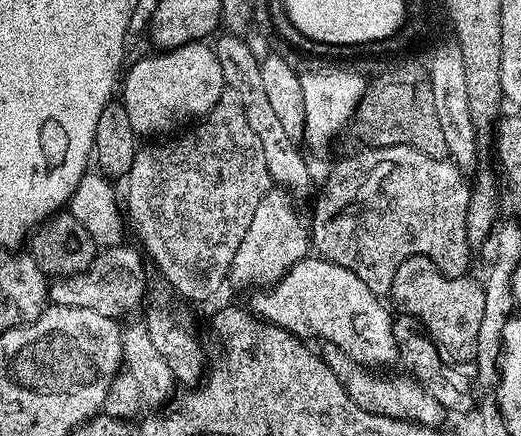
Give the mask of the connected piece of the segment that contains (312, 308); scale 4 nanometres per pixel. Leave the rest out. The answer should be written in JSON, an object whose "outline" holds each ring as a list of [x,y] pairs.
{"outline":[[[309,255],[294,263],[294,267],[290,267],[290,271],[286,271],[286,275],[282,275],[282,279],[275,285],[257,288],[253,293],[256,294],[246,302],[247,308],[263,321],[282,327],[295,337],[305,339],[317,337],[320,343],[336,345],[360,365],[380,367],[376,365],[392,365],[395,361],[397,364],[401,356],[401,346],[392,330],[394,317],[393,314],[388,314],[389,306],[387,304],[384,306],[378,294],[370,291],[370,287],[366,287],[366,283],[362,283],[362,279],[354,275],[354,271],[338,263],[325,261],[319,255]]]}

